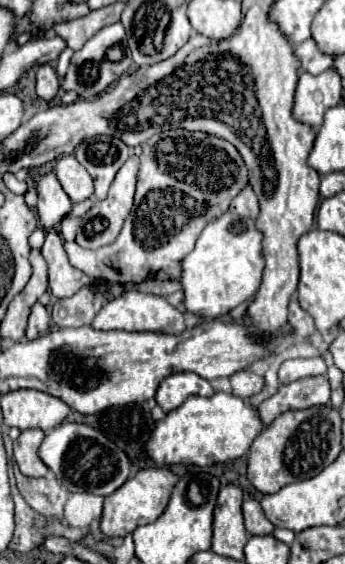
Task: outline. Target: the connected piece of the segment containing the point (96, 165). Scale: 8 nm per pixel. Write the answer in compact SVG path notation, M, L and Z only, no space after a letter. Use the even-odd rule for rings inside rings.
M96 136L80 142L80 146L76 146L74 150L74 156L92 176L96 198L104 200L112 178L116 176L120 166L130 158L130 148L124 146L120 138Z

